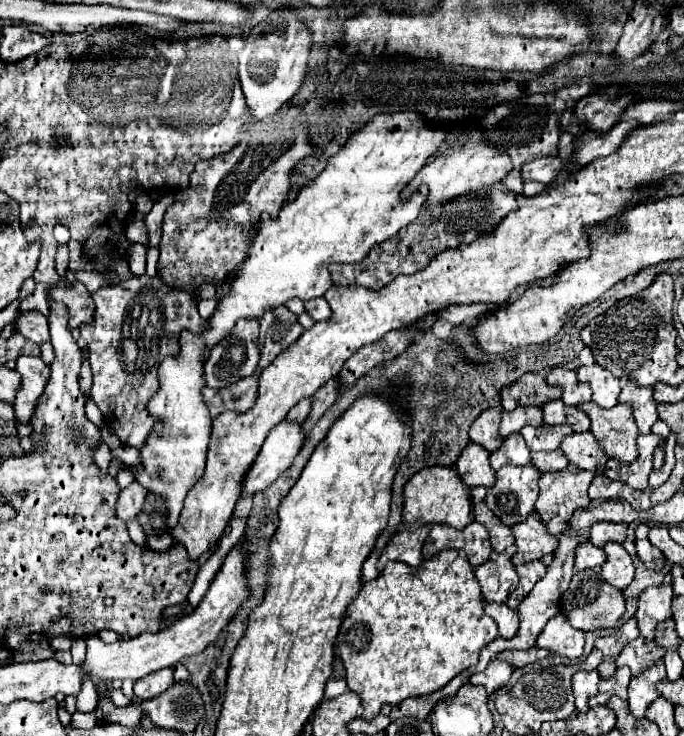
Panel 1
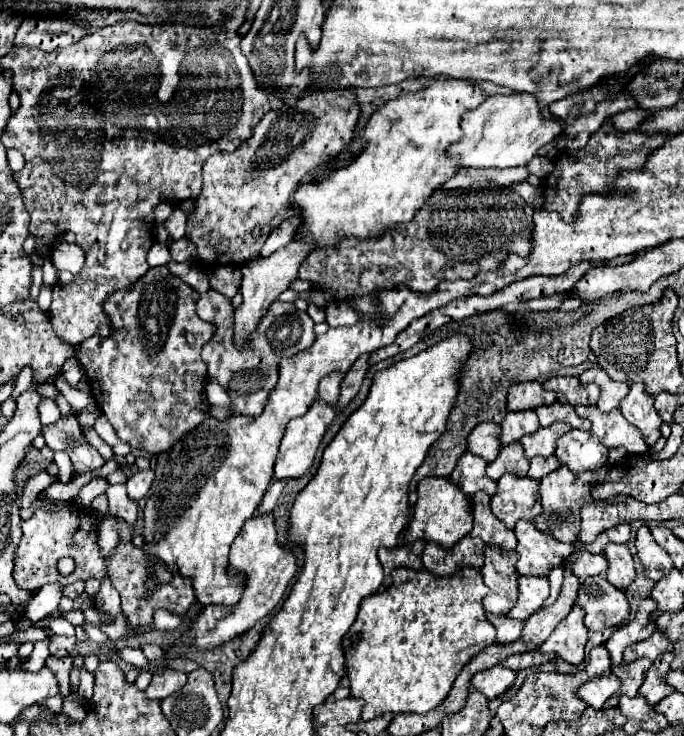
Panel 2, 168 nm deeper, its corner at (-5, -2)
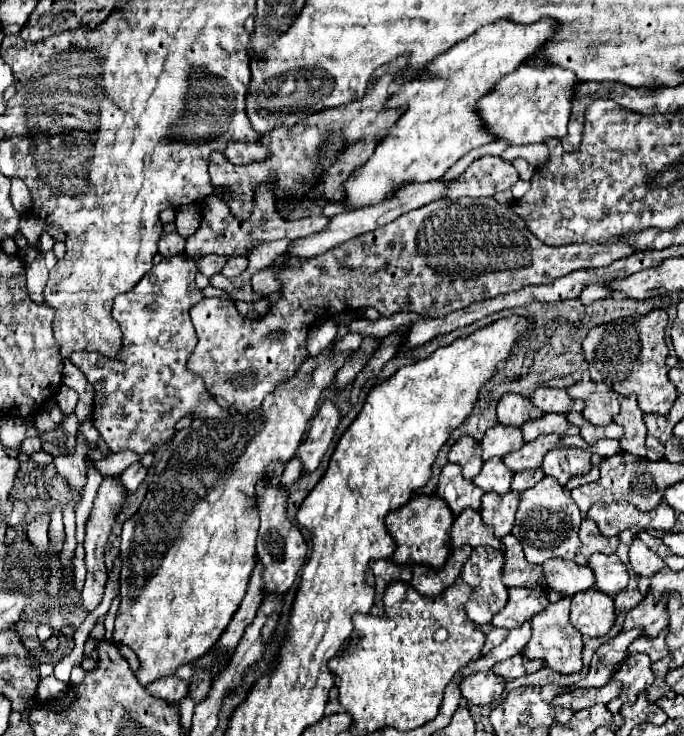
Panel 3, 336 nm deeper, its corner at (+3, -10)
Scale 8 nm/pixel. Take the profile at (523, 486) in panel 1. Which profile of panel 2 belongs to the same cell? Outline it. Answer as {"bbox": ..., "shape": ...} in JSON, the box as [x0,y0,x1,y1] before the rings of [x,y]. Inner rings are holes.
{"bbox":[492,475,540,529],"shape":[[[502,475],[498,481],[498,493],[492,497],[492,513],[508,529],[514,529],[514,523],[520,519],[532,521],[536,515],[540,515],[540,511],[536,479]]]}

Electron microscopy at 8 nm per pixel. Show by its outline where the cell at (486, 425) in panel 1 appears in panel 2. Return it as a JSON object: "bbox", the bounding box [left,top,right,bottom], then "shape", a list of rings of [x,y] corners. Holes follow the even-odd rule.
{"bbox":[468,423,500,463],"shape":[[[478,423],[468,435],[468,451],[480,455],[488,463],[496,459],[500,451],[500,425],[498,423]]]}

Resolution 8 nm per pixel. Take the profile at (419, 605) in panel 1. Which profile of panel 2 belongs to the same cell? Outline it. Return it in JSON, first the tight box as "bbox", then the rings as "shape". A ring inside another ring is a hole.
{"bbox":[342,567,496,719],"shape":[[[400,567],[400,569],[392,571],[392,577],[394,577],[394,583],[386,591],[372,593],[372,595],[362,599],[358,617],[356,617],[354,625],[348,629],[348,633],[342,639],[342,649],[344,649],[344,655],[346,655],[346,673],[350,677],[352,697],[364,699],[362,719],[374,719],[378,715],[384,715],[386,711],[390,711],[390,713],[428,713],[428,711],[432,711],[436,705],[440,705],[444,701],[444,697],[448,695],[448,691],[450,691],[450,687],[452,687],[452,683],[456,679],[456,675],[472,659],[472,655],[478,655],[486,645],[496,641],[496,629],[488,623],[486,611],[482,607],[482,599],[486,597],[488,587],[484,587],[482,575],[480,575],[480,571],[476,567],[460,567],[460,571],[456,571],[456,575],[444,575],[444,577],[432,575],[428,571],[412,571],[412,569]]]}

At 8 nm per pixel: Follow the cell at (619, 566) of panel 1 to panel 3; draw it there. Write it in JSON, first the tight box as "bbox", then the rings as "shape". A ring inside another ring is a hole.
{"bbox":[588,553,628,597],"shape":[[[596,553],[590,557],[588,565],[596,575],[596,587],[602,593],[608,593],[614,597],[628,585],[628,569],[618,559],[618,555]]]}

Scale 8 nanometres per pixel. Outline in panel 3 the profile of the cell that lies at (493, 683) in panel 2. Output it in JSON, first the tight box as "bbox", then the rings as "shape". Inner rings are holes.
{"bbox":[460,671,506,705],"shape":[[[488,671],[488,673],[476,673],[476,675],[466,677],[460,683],[460,691],[468,703],[488,705],[488,703],[496,703],[500,699],[504,685],[506,685],[504,679],[500,679],[498,675]]]}

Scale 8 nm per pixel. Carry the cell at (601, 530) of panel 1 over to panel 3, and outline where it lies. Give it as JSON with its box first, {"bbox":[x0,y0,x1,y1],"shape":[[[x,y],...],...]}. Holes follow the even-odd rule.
{"bbox":[574,519,620,565],"shape":[[[582,519],[582,527],[580,527],[580,541],[582,541],[582,549],[578,551],[574,563],[584,565],[592,553],[616,553],[616,547],[620,543],[618,537],[604,537],[600,535],[596,523],[592,523],[592,519]]]}

